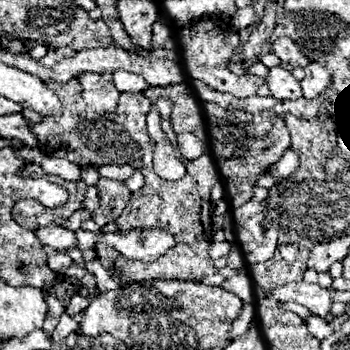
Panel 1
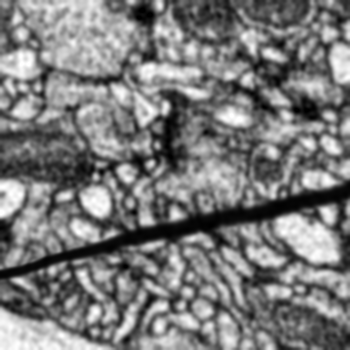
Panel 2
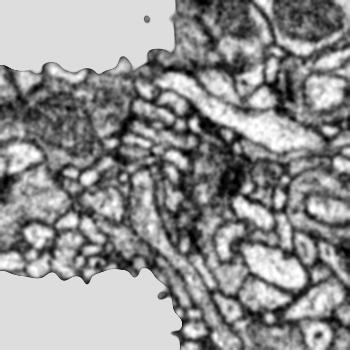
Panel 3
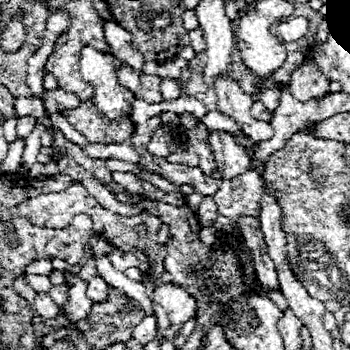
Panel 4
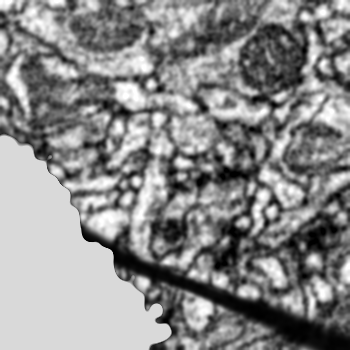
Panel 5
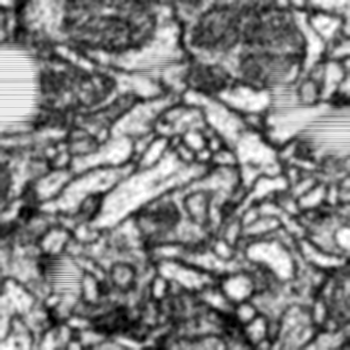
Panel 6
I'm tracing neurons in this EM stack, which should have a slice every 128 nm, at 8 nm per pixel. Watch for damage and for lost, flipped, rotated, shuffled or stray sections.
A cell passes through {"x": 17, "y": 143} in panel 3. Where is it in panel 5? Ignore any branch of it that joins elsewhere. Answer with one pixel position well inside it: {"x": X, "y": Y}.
{"x": 288, "y": 195}

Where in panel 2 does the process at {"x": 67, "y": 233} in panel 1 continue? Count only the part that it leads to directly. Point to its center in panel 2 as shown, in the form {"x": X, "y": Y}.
{"x": 329, "y": 144}

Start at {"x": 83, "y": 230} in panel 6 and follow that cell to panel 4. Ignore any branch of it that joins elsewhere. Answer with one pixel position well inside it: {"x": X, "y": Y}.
{"x": 56, "y": 99}

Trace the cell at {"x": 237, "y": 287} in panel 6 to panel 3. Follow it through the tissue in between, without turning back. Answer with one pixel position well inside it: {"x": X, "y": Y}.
{"x": 39, "y": 236}

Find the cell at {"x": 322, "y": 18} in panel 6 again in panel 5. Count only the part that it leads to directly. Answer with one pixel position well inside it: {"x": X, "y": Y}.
{"x": 337, "y": 28}

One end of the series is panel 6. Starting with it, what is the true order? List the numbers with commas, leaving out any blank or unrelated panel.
6, 5, 4, 3, 2, 1

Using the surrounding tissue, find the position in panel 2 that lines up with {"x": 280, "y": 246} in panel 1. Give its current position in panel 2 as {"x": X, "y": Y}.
{"x": 65, "y": 116}

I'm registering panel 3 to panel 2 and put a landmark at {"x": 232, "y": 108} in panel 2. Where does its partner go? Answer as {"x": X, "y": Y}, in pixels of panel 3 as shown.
{"x": 244, "y": 111}

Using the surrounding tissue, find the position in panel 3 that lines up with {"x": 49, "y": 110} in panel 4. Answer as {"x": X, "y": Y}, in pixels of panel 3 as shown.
{"x": 230, "y": 305}

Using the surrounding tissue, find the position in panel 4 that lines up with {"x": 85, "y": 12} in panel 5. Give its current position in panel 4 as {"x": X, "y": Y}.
{"x": 336, "y": 70}

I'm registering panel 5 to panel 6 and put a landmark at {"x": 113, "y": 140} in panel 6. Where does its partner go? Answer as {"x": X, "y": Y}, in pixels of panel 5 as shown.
{"x": 105, "y": 157}

